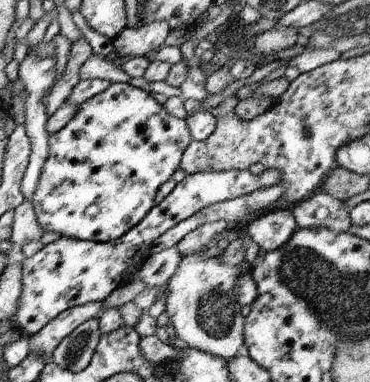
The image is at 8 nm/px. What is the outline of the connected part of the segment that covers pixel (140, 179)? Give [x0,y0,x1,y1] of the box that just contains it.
[32,83,192,242]

